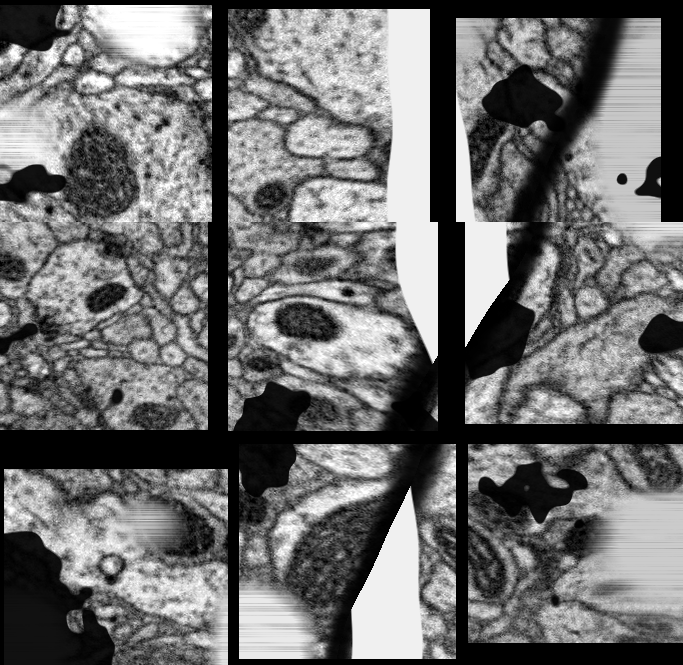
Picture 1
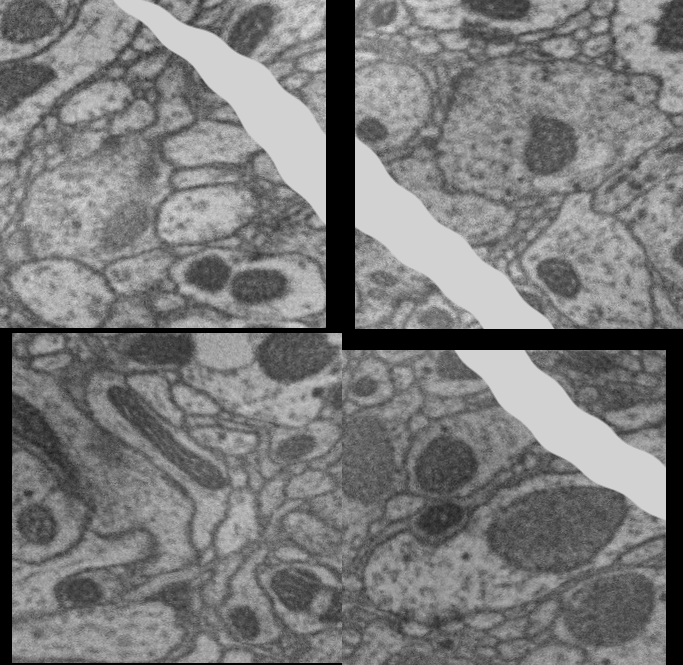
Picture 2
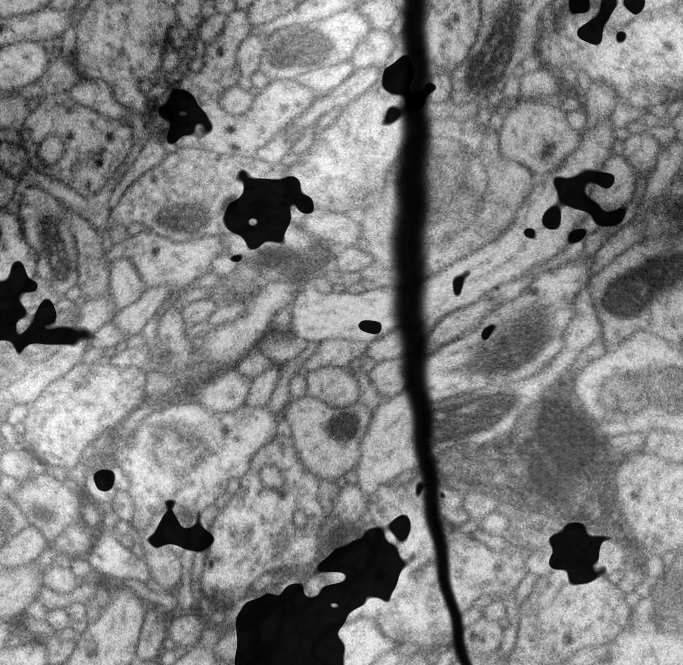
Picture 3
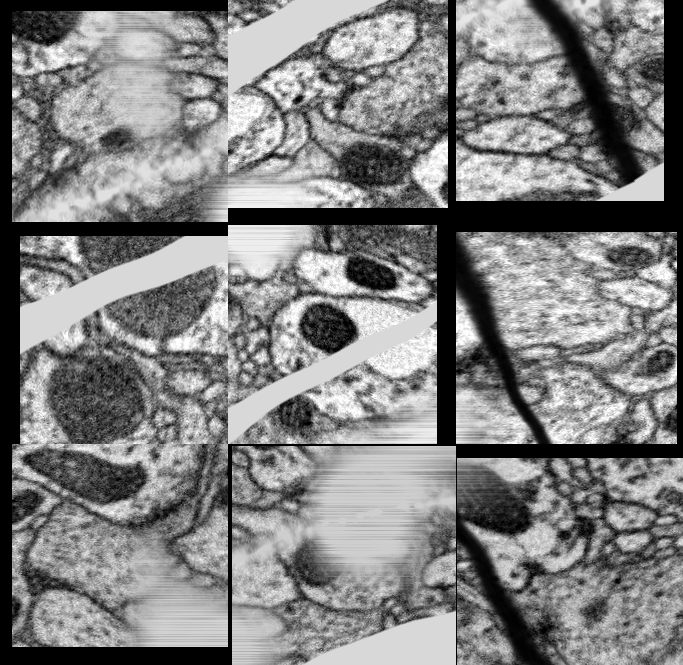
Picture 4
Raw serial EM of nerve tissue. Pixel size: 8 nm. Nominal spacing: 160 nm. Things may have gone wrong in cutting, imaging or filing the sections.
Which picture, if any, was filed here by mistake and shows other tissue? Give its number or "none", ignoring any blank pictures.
3

